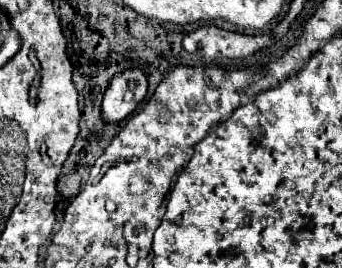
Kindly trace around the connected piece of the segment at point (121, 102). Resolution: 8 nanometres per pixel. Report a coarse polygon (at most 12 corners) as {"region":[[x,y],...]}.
{"region":[[139,69],[115,75],[103,95],[105,123],[127,119],[147,95]]}

